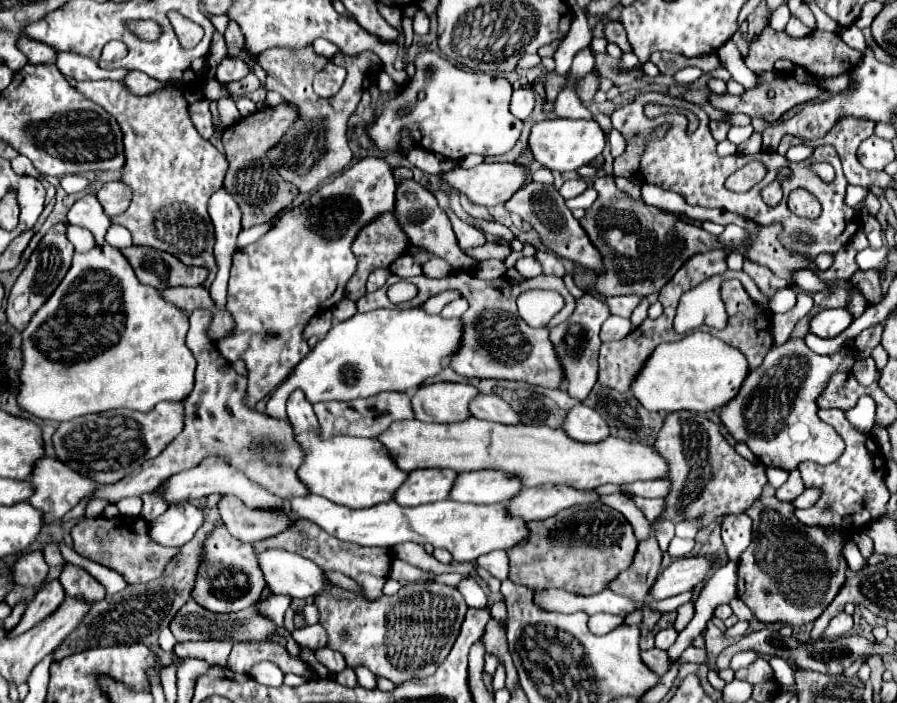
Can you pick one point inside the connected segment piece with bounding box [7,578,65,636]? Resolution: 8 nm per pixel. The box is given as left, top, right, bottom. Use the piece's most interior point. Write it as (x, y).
(49, 596)

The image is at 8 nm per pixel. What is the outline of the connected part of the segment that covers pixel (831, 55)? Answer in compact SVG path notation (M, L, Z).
M769 26L761 32L757 42L751 42L749 46L749 56L745 58L745 64L753 70L753 72L761 72L761 70L773 70L775 60L779 58L787 58L797 66L803 66L805 70L809 70L811 74L817 76L841 76L851 72L863 58L863 54L851 46L847 46L839 34L835 32L821 32L815 30L803 38L789 38L785 32L775 32Z

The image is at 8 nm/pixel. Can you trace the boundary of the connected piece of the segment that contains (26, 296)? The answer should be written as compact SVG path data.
M55 224L39 242L39 246L33 250L29 262L25 264L23 272L19 274L19 278L15 280L11 294L7 298L7 308L5 308L5 316L7 322L23 332L31 320L31 316L35 316L35 312L49 300L49 296L55 292L55 288L59 286L59 282L63 280L63 276L67 274L69 266L71 266L71 256L73 256L73 244L67 238L67 224Z

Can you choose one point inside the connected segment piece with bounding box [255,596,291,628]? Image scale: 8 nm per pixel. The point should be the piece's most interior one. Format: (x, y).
(273, 608)

